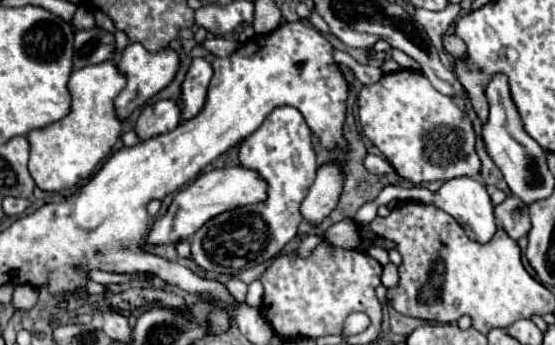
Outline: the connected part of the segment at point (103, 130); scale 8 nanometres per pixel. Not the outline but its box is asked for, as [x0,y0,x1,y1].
[28,62,126,192]

